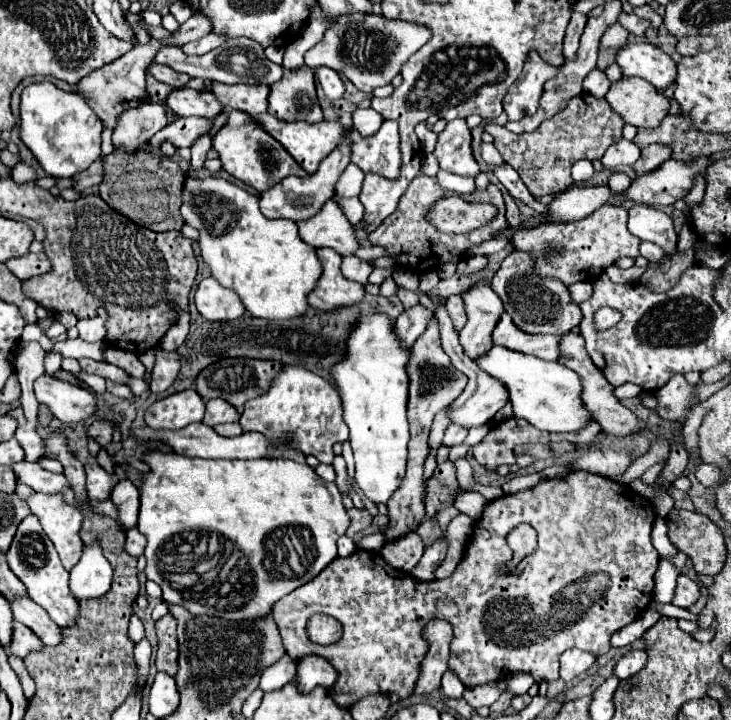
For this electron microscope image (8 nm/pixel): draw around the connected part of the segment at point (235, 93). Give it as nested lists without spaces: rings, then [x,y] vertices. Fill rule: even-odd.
[[[214,82],[214,96],[228,106],[228,110],[240,110],[246,114],[260,114],[268,108],[268,86],[248,86],[248,84],[222,84]]]

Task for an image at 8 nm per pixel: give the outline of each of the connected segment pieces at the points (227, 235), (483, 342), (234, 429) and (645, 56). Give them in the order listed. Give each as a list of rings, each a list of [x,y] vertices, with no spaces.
[[[188,176],[182,190],[182,208],[186,224],[200,230],[200,250],[204,262],[212,268],[212,276],[226,288],[232,288],[244,302],[246,310],[256,318],[266,320],[290,320],[304,316],[308,310],[308,294],[316,288],[322,276],[322,264],[316,256],[316,248],[302,242],[292,220],[268,220],[262,216],[258,198],[236,184],[222,178],[192,178]]]
[[[484,282],[462,294],[468,322],[460,330],[460,344],[470,360],[480,358],[492,348],[492,330],[498,324],[504,306]]]
[[[236,422],[236,424],[218,424],[218,426],[214,426],[214,430],[216,430],[216,434],[220,434],[220,436],[226,436],[226,438],[232,438],[232,436],[240,436],[244,430],[242,430],[242,426]]]
[[[628,42],[620,50],[616,64],[622,68],[622,78],[644,78],[656,90],[666,90],[676,82],[676,62],[652,44]]]

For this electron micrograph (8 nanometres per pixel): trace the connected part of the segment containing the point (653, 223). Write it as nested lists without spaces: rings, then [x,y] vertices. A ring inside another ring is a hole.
[[[634,204],[628,210],[628,214],[630,214],[628,230],[634,236],[658,244],[666,252],[676,246],[676,232],[674,232],[672,218],[668,214],[644,204]]]

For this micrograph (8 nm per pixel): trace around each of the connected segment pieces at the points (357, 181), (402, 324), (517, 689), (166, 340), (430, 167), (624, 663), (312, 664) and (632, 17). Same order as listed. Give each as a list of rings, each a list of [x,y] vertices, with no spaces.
[[[350,164],[338,178],[335,188],[337,196],[341,198],[359,196],[362,180],[364,180],[364,172],[356,164]]]
[[[418,304],[418,306],[402,312],[402,316],[396,320],[396,336],[406,350],[412,348],[418,334],[422,334],[430,316],[432,316],[432,312],[428,308],[424,308],[422,304]]]
[[[510,674],[508,676],[508,690],[514,694],[526,694],[528,688],[534,684],[534,678],[530,674]]]
[[[176,310],[180,317],[174,328],[171,328],[161,340],[161,348],[166,351],[176,350],[181,346],[186,339],[190,328],[190,314],[189,312]]]
[[[426,154],[422,160],[422,174],[426,176],[436,176],[438,172],[438,160],[434,154]]]
[[[632,650],[618,660],[618,664],[614,666],[614,676],[620,680],[626,680],[626,678],[638,674],[644,668],[646,660],[648,660],[646,650]]]
[[[304,658],[304,662],[298,662],[298,692],[308,694],[316,686],[328,688],[328,684],[332,684],[334,680],[336,670],[332,670],[332,666],[328,666],[328,662],[324,662],[322,658]]]
[[[622,12],[620,16],[618,16],[618,22],[630,32],[630,34],[636,34],[636,36],[644,36],[644,32],[650,28],[650,22],[648,20],[644,20],[644,18],[638,18],[636,14],[626,14],[626,12]]]

